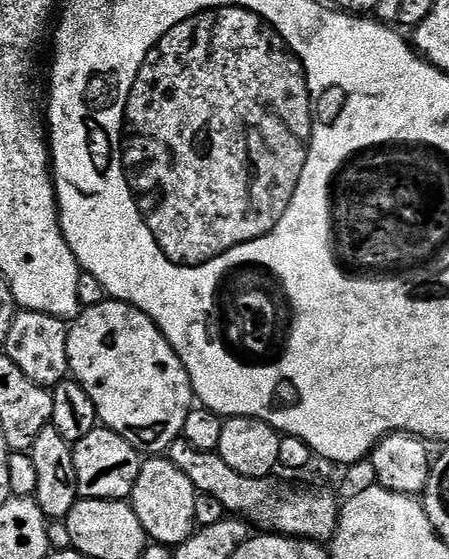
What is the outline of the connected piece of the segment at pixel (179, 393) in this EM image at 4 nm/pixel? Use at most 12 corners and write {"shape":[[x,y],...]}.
{"shape":[[107,299],[69,326],[99,422],[165,454],[195,408],[158,324]]}

